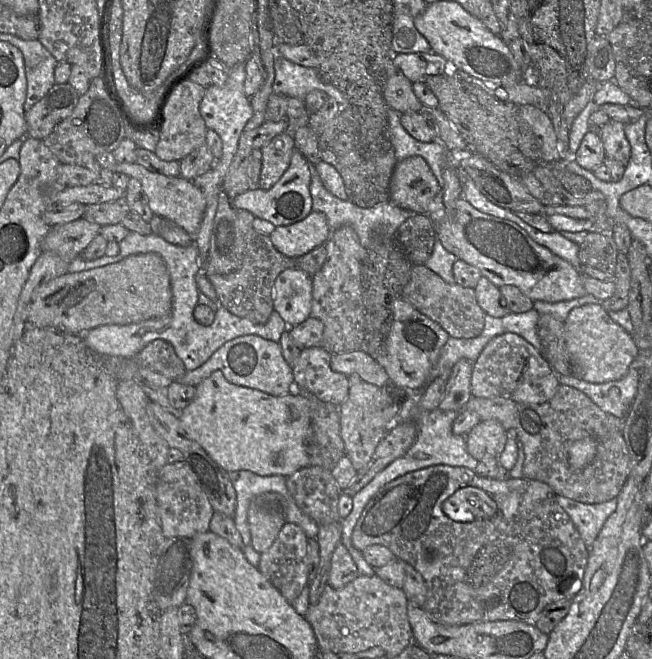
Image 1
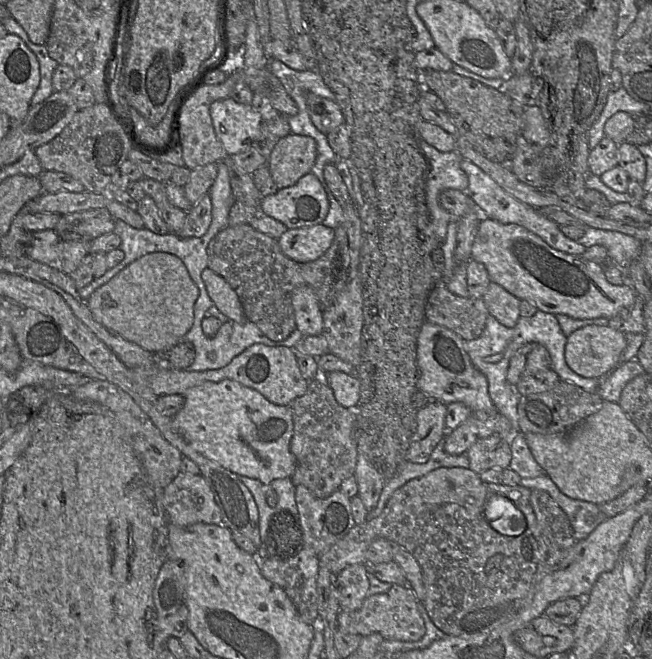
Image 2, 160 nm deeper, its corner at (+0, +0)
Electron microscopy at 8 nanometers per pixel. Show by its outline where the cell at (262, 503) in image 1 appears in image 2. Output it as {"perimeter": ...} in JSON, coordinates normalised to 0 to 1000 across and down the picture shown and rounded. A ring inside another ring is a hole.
{"perimeter":[[[440,775],[423,778],[414,789],[399,838],[405,844],[442,848],[465,832],[465,810],[457,789]]]}

